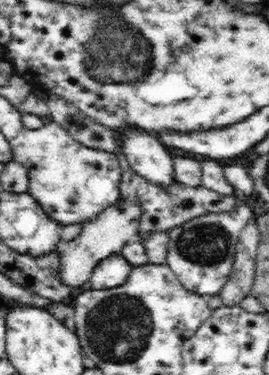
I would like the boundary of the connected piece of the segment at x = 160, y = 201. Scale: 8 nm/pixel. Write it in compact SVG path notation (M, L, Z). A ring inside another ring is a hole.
M120 150L116 154L122 168L120 196L140 200L140 204L143 207L141 226L138 227L135 240L142 240L152 229L161 229L168 232L169 229L196 217L210 213L227 213L237 209L236 198L233 196L222 195L202 186L188 187L178 181L174 185L170 185L170 187L156 185L138 175Z

